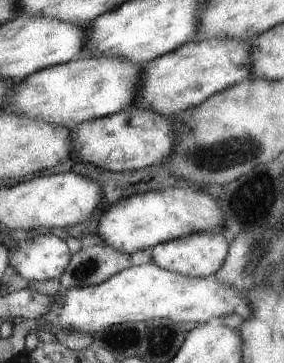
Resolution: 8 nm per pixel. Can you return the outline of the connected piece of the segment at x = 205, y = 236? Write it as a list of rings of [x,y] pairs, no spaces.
[[[219,231],[192,233],[154,245],[151,248],[150,262],[164,269],[187,277],[212,276],[224,263],[228,243],[222,239]]]

